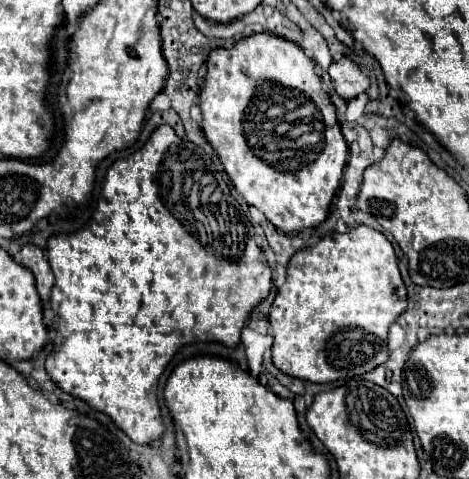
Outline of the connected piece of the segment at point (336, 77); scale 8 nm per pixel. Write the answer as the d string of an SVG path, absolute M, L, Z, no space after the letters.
M341 57L339 61L333 61L329 67L329 77L335 85L335 91L343 99L355 99L357 95L365 93L369 89L369 79L361 73L357 63L353 63L347 57Z

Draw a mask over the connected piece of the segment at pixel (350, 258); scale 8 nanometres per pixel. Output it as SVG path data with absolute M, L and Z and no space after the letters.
M355 225L345 233L331 231L317 245L297 251L287 265L287 281L279 287L269 311L273 333L273 365L297 379L329 383L355 377L387 361L387 331L407 309L407 291L399 275L393 245L379 231Z

